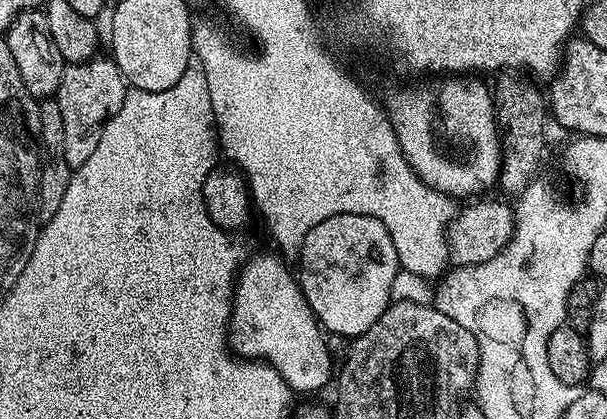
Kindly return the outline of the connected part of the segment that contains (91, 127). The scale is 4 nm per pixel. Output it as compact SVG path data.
M96 57L64 66L57 98L65 124L65 161L72 169L89 161L93 149L97 149L97 141L101 141L103 127L117 109L121 109L121 101L125 101L128 90L127 80L110 57Z

